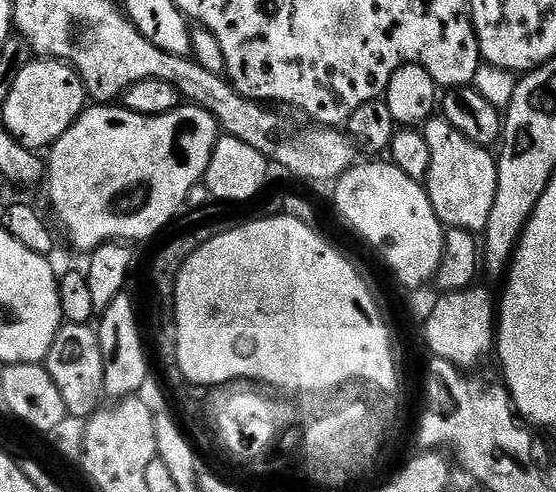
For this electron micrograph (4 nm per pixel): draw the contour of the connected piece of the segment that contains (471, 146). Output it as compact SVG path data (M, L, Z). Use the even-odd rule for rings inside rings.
M441 116L431 117L425 123L424 133L428 140L428 148L432 148L432 164L428 168L425 180L426 194L432 200L432 208L436 216L442 221L443 227L471 232L485 231L488 215L492 213L492 200L496 200L496 184L498 183L498 163L495 155L487 147L478 146L468 136L464 136L448 124L448 120Z

